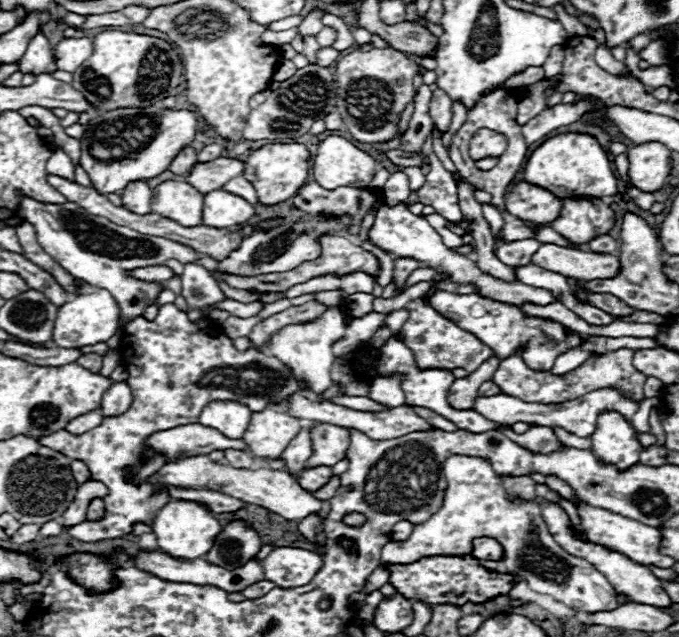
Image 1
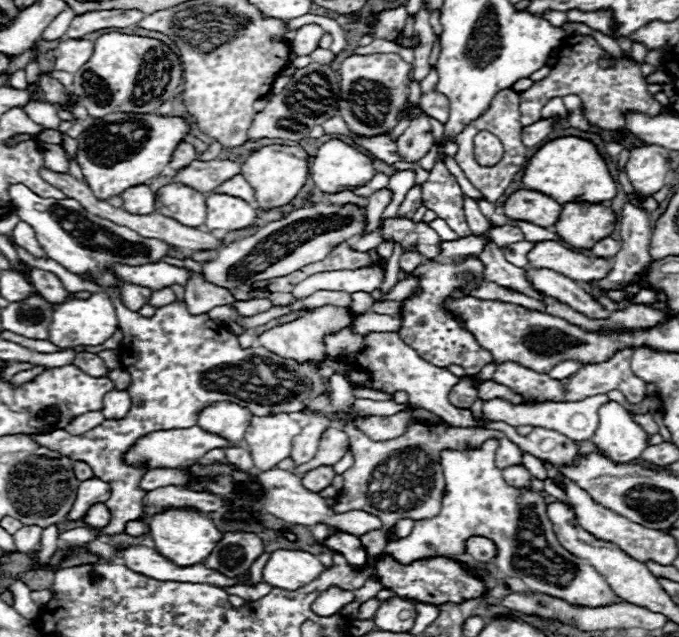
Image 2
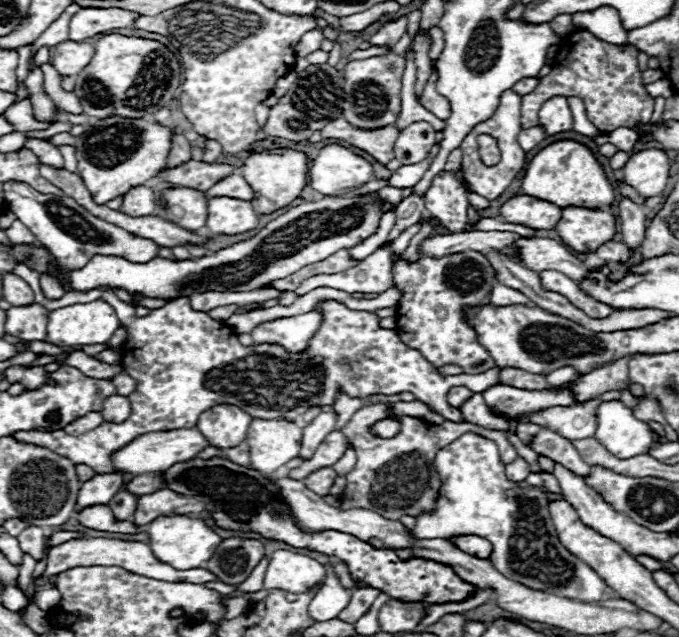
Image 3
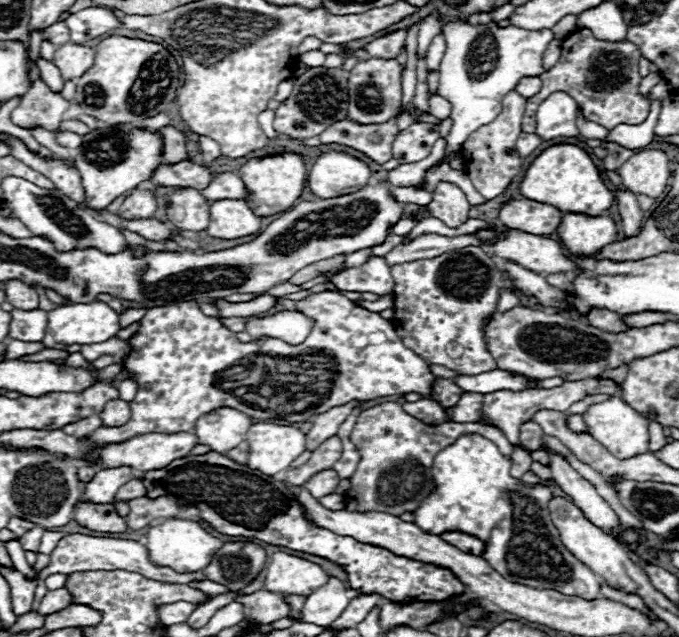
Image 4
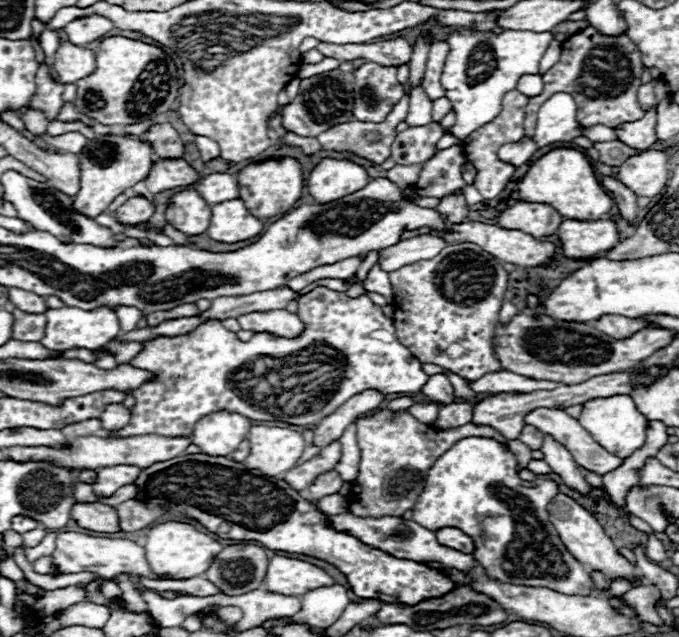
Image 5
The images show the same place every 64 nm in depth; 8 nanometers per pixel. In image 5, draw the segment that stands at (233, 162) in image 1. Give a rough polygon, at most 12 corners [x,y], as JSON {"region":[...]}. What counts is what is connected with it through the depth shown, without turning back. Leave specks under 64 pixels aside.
{"region":[[156,160],[144,182],[152,194],[196,184],[186,160]]}

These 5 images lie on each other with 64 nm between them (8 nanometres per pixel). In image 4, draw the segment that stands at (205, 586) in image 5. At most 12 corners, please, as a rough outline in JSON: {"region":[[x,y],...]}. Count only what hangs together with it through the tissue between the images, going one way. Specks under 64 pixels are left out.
{"region":[[212,580],[192,582],[192,588],[210,596],[226,594],[228,588]]}

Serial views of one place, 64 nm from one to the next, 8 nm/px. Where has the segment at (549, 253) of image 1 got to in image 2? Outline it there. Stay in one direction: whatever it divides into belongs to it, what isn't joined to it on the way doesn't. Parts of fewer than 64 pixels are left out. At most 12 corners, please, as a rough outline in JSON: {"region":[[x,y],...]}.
{"region":[[554,240],[536,242],[528,266],[578,282],[606,278],[608,258],[590,260]]}

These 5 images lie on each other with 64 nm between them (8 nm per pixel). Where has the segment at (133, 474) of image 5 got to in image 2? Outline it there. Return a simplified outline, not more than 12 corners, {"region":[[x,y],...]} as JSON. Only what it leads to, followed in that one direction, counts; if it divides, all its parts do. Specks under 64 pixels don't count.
{"region":[[100,478],[78,486],[66,520],[82,520],[96,502],[110,498],[110,484]]}

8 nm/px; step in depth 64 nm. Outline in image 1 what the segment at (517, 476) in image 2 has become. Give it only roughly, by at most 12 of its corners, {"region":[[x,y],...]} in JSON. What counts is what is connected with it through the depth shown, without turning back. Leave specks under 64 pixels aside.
{"region":[[504,478],[510,498],[536,500],[532,478]]}

